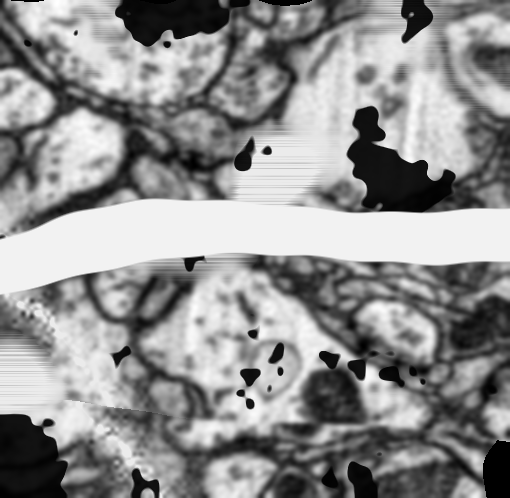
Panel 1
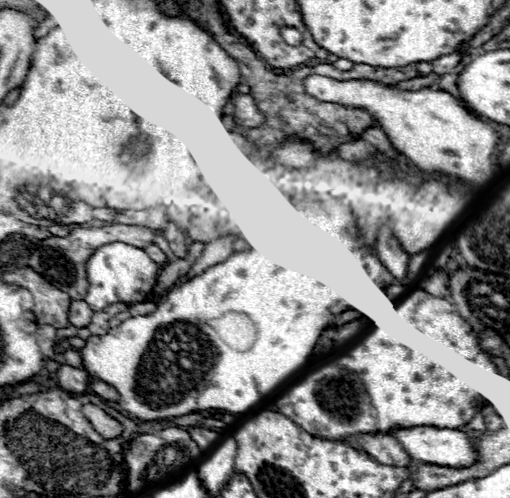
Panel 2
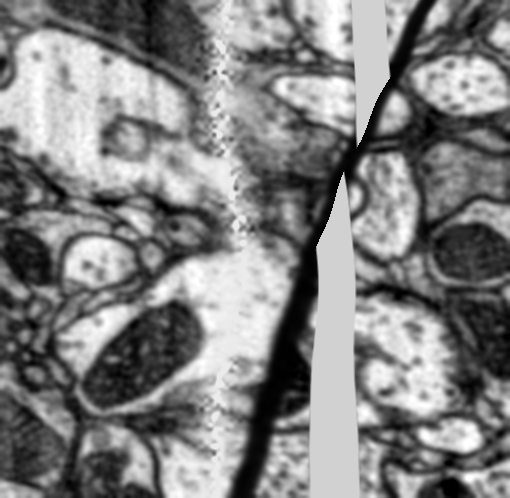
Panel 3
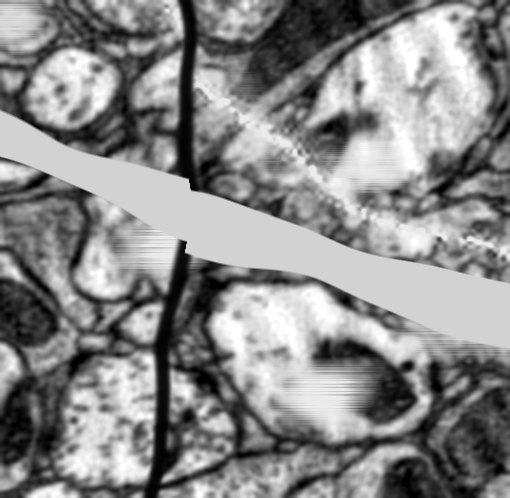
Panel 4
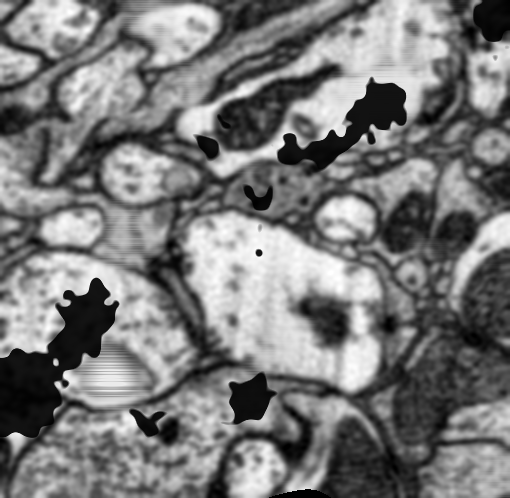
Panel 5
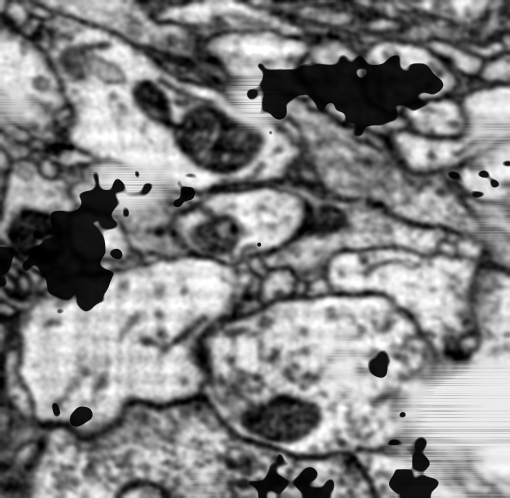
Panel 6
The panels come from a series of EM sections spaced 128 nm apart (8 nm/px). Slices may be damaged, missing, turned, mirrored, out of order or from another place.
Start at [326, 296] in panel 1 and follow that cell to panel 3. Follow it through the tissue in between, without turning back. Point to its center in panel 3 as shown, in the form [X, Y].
[152, 256]

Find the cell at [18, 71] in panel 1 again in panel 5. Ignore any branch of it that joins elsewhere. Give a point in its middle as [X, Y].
[59, 26]

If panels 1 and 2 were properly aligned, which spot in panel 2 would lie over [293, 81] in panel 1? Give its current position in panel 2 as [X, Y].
[231, 30]

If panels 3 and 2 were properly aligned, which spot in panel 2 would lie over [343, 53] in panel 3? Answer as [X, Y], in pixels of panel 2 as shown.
[362, 46]

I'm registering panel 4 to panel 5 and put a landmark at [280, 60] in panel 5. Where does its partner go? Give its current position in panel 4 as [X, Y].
[302, 108]

